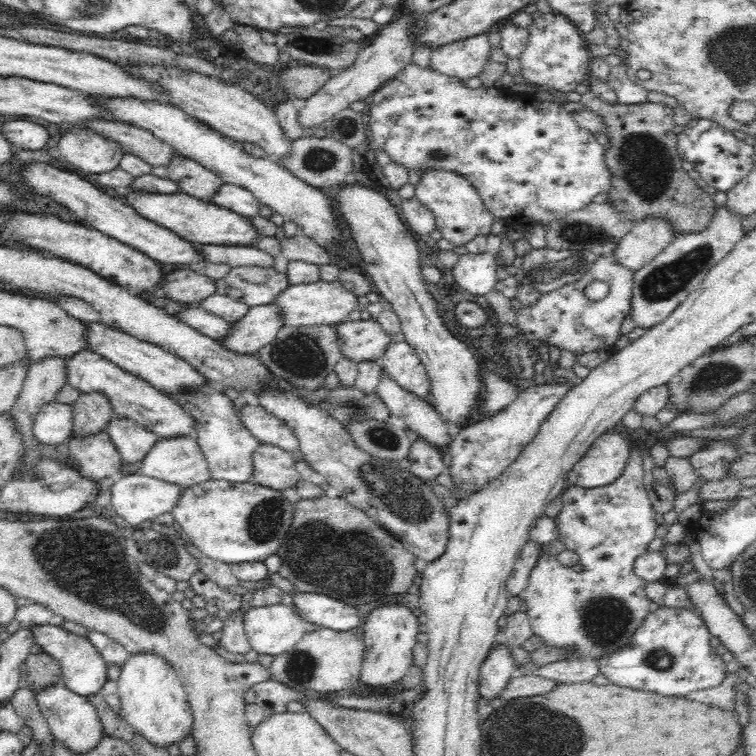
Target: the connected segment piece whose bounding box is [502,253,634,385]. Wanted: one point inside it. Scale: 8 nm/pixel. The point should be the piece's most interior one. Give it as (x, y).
(565, 318)

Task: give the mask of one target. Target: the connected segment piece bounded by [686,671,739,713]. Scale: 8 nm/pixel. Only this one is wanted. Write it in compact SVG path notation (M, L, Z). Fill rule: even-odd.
M730 671L718 686L688 693L686 698L696 700L696 702L704 702L704 704L714 704L714 706L720 706L722 710L736 713L736 703L734 702L739 699L739 696L736 695L737 682L738 675Z

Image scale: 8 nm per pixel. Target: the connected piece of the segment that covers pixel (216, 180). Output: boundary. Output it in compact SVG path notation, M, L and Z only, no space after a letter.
M174 152L167 164L167 177L176 182L180 193L210 201L225 182L191 158Z

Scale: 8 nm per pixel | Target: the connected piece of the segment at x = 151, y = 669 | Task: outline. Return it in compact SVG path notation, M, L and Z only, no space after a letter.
M152 651L131 654L127 660L117 679L120 715L155 748L168 749L170 744L179 744L193 729L193 716L180 677L166 659Z

